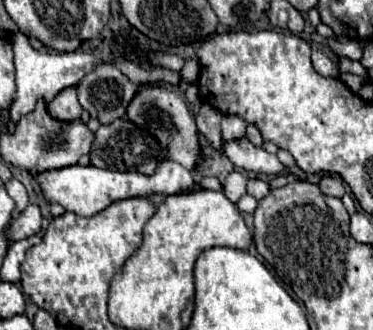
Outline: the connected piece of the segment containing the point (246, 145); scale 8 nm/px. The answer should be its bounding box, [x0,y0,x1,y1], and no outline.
[225,137,285,175]

